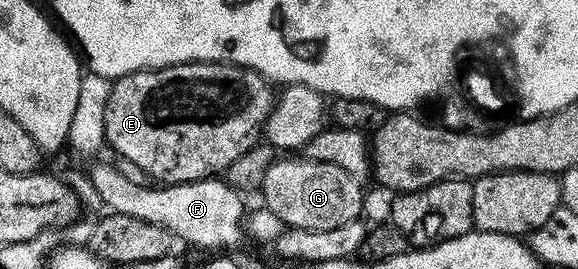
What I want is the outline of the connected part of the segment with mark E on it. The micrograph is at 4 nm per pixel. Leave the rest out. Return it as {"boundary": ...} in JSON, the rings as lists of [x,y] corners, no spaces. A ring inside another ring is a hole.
{"boundary":[[[192,61],[185,65],[167,65],[164,69],[142,69],[120,77],[112,84],[102,120],[103,136],[106,144],[116,149],[115,153],[118,156],[137,163],[137,166],[147,173],[148,178],[155,180],[156,177],[156,182],[178,185],[181,181],[202,181],[204,177],[222,174],[235,159],[239,159],[250,148],[260,143],[263,124],[267,122],[267,117],[271,114],[271,106],[274,105],[275,98],[272,82],[262,77],[257,71],[244,69],[242,65],[229,65],[222,61]]]}

